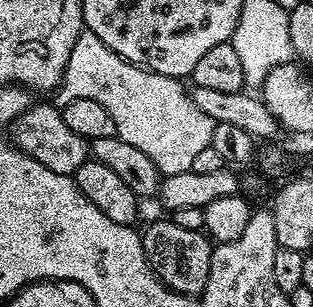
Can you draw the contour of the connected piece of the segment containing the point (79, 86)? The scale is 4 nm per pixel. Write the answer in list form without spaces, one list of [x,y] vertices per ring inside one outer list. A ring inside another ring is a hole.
[[[84,30],[69,54],[57,96],[63,102],[88,98],[102,104],[103,100],[111,100],[109,114],[131,112],[131,108],[135,108],[135,112],[143,112],[143,116],[147,116],[147,136],[163,136],[163,156],[179,152],[179,156],[175,156],[175,170],[183,173],[190,171],[195,157],[203,149],[210,147],[216,123],[197,109],[188,89],[182,84],[176,77],[159,75],[122,60],[109,50],[109,46],[105,46],[105,42],[101,42],[101,38],[97,38],[97,34]],[[123,100],[127,100],[127,104],[123,104]]]

